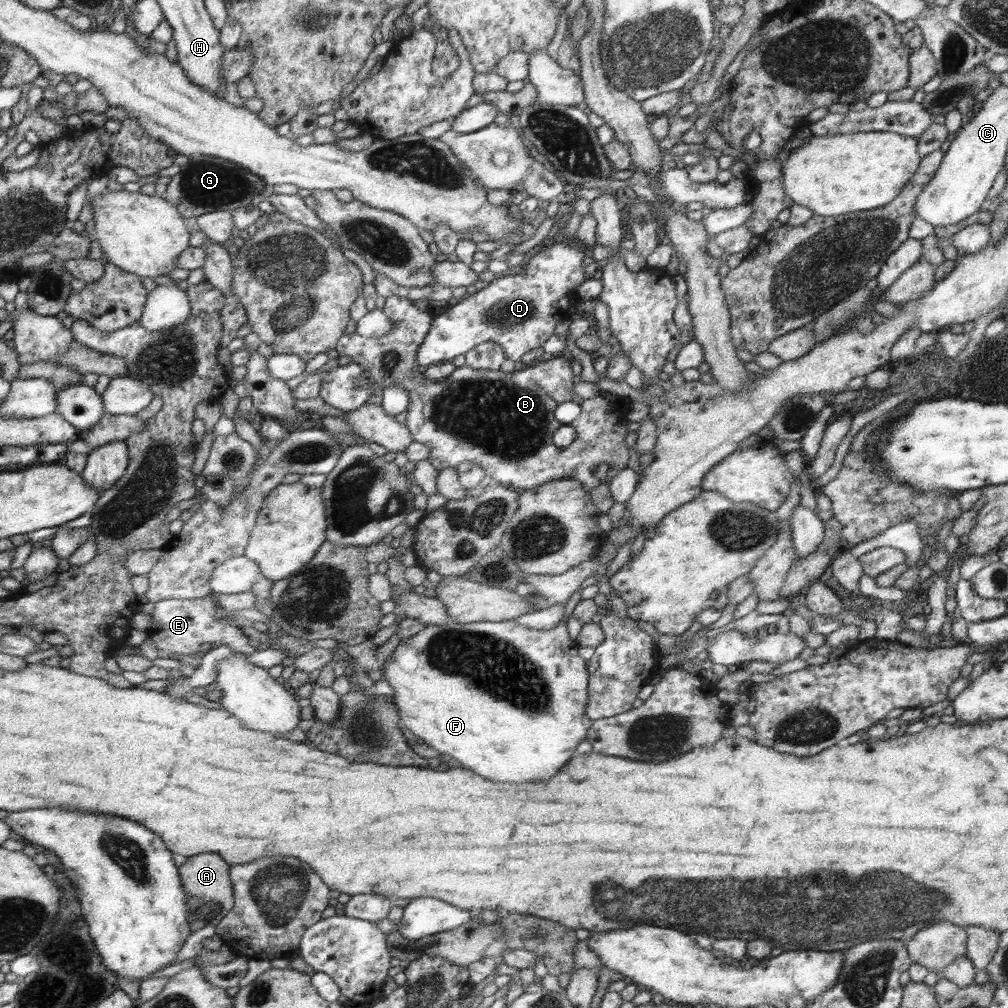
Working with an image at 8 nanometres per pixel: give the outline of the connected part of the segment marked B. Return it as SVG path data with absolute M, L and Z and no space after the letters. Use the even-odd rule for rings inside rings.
M395 294L394 296L388 297L386 299L383 311L386 313L386 316L390 317L390 320L393 320L395 326L386 336L379 336L378 338L368 338L366 336L362 336L358 333L348 334L346 333L344 336L340 338L340 344L335 346L336 352L340 355L350 356L352 360L354 360L355 364L362 366L364 370L363 376L365 379L362 381L367 381L368 387L370 390L375 388L380 388L380 390L384 389L388 386L403 386L406 390L409 390L410 406L406 409L407 419L405 421L405 425L409 427L409 429L413 433L414 440L421 442L422 444L426 444L428 448L430 448L430 454L428 460L432 463L432 466L435 466L439 471L444 470L445 468L454 468L458 466L462 462L475 462L479 464L484 470L486 475L491 475L494 478L494 482L498 482L502 486L511 487L514 489L522 488L524 490L536 489L537 486L545 485L550 481L557 481L560 478L569 477L572 479L578 479L578 482L583 483L583 485L592 492L593 489L597 489L600 485L606 485L611 478L617 477L618 474L622 472L627 467L628 464L628 453L629 450L634 450L634 445L630 446L630 442L626 442L626 438L630 438L630 421L626 419L626 413L628 412L629 406L632 402L628 397L621 397L620 395L612 394L611 392L600 390L600 392L594 396L594 398L582 398L581 395L577 394L576 391L576 383L573 376L573 370L571 366L570 360L560 356L553 357L550 360L541 361L536 366L530 366L530 368L524 368L524 370L510 372L502 372L502 370L474 370L473 367L470 366L462 366L458 367L450 377L447 379L442 379L441 381L435 381L432 379L426 378L423 372L418 372L418 364L417 364L417 352L421 348L421 345L424 343L425 337L428 336L430 330L430 326L433 326L432 316L428 314L428 312L424 312L422 308L418 308L418 306L414 306L412 301L409 298L402 298ZM563 402L577 402L580 405L581 413L578 415L578 418L574 422L571 422L569 425L574 426L576 429L576 438L573 442L567 447L558 447L554 445L552 442L552 435L560 426L562 426L562 422L556 420L554 418L554 409L559 404ZM600 464L608 464L610 466L610 470L608 471L608 475L604 479L598 479L595 477L594 469L598 468Z

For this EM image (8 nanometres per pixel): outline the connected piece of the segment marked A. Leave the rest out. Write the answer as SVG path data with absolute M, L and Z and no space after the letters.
M212 853L187 857L181 865L180 875L188 894L189 923L194 931L208 924L217 925L236 904L233 881L229 874L231 868L232 865L224 862L221 856Z

